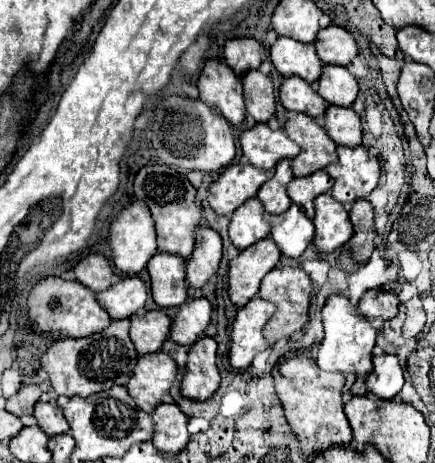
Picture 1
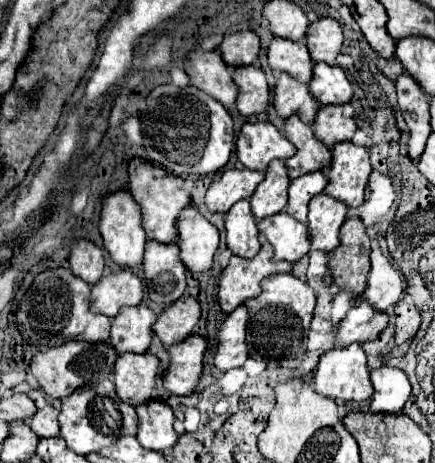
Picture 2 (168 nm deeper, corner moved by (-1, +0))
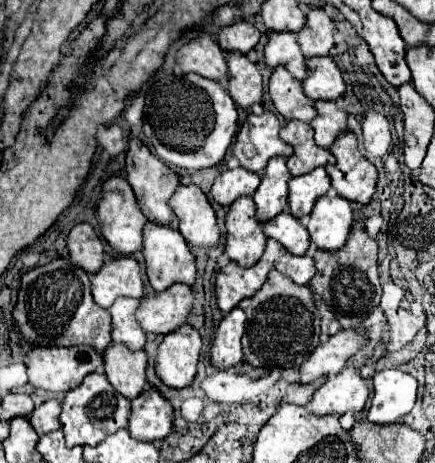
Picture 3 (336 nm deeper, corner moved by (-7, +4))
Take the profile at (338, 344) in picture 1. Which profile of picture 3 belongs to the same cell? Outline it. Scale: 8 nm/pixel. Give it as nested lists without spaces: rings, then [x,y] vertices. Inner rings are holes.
[[[347,366],[339,374],[327,378],[327,382],[313,394],[309,408],[315,414],[345,414],[363,410],[369,398],[369,382],[357,368]]]

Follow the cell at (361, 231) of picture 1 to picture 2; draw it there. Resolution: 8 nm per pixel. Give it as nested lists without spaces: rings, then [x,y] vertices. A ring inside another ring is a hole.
[[[347,218],[339,232],[341,244],[329,252],[327,274],[345,292],[363,298],[369,274],[371,240],[359,218]]]

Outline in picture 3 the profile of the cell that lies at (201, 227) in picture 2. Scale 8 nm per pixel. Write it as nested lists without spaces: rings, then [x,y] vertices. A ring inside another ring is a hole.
[[[179,186],[175,196],[171,196],[171,208],[177,214],[179,232],[189,248],[213,250],[219,244],[221,232],[215,212],[199,186]]]

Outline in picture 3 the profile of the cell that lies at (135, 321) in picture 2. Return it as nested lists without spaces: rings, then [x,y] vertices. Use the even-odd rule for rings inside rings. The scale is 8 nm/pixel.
[[[117,298],[109,308],[113,316],[113,342],[121,342],[131,350],[141,350],[147,342],[147,336],[135,318],[139,306],[139,298]]]

